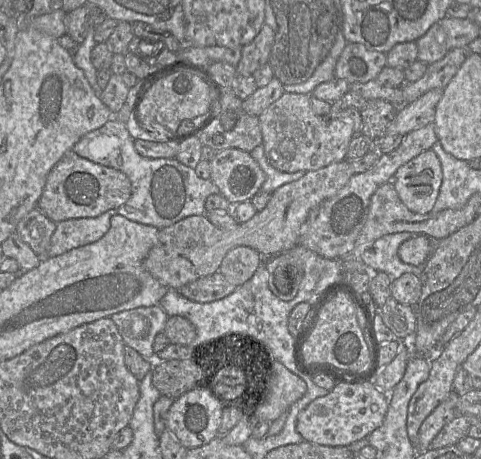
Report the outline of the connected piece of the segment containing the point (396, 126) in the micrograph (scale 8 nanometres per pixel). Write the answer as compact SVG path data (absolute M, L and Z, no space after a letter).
M432 89L417 100L397 108L394 120L386 128L386 135L407 133L434 123L436 106L442 96L442 89Z

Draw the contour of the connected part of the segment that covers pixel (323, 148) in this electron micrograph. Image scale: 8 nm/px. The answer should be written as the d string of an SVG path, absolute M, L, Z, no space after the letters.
M284 93L273 102L258 117L268 163L279 171L293 173L316 171L346 159L353 128L350 122L332 117L330 110L331 103L312 94Z

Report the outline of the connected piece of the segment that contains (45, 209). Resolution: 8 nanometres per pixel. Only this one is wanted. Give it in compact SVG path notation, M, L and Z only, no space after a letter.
M70 150L49 172L36 208L48 219L58 223L74 218L97 217L122 206L130 197L131 182L124 173L91 162Z

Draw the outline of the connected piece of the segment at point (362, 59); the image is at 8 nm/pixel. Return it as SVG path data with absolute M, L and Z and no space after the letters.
M346 43L334 70L336 79L344 79L350 84L366 83L375 80L381 70L386 66L386 54L366 49L359 43Z

